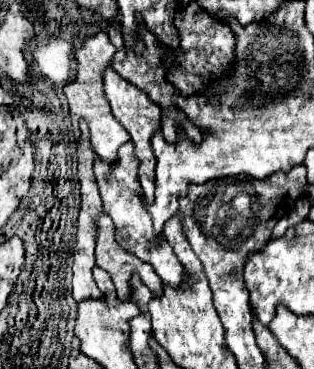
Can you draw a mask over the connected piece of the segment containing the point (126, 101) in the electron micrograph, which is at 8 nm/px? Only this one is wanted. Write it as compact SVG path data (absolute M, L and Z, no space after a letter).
M106 70L104 74L104 90L106 90L106 98L112 106L112 114L116 120L122 122L122 126L128 130L132 142L134 142L134 150L136 150L136 156L140 158L140 168L138 168L138 180L142 184L142 190L144 190L144 200L146 204L152 204L154 200L154 168L156 168L156 156L152 152L152 136L156 130L160 130L160 118L162 118L162 112L160 112L160 106L156 102L150 100L150 96L136 88L132 82L124 80L118 72L114 70Z

